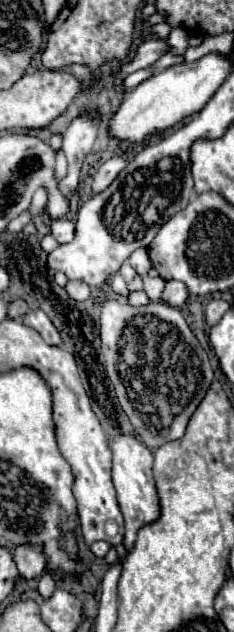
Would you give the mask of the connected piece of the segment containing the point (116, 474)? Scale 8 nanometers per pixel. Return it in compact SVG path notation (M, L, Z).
M118 435L110 439L110 449L112 449L112 481L118 493L118 503L122 507L124 515L124 525L126 525L126 539L124 545L126 549L132 549L136 541L136 533L154 521L160 519L160 499L158 491L154 485L154 475L152 475L152 463L154 455L148 447L138 443L134 437L128 435Z

